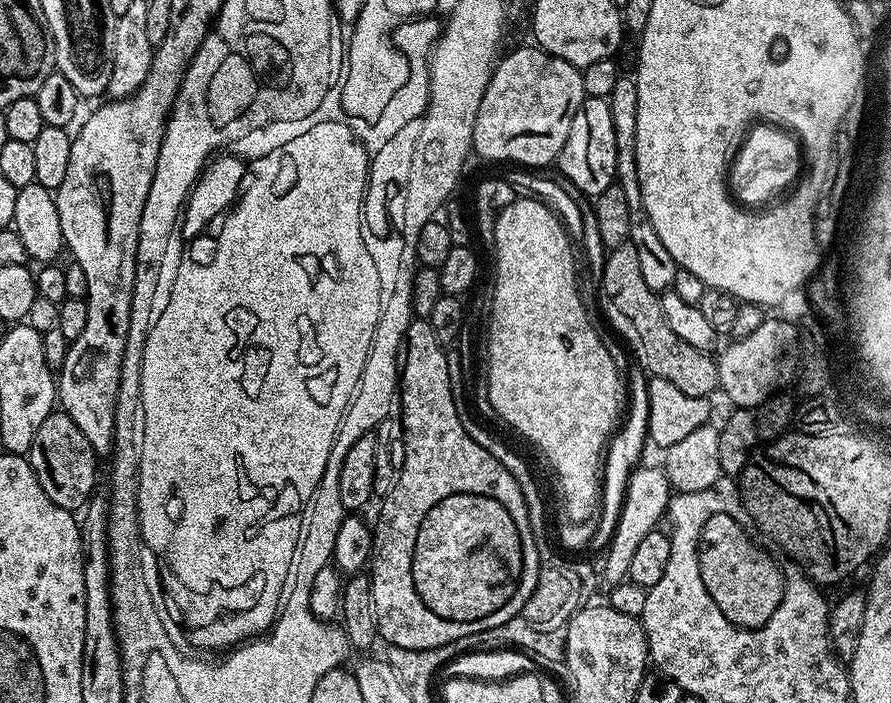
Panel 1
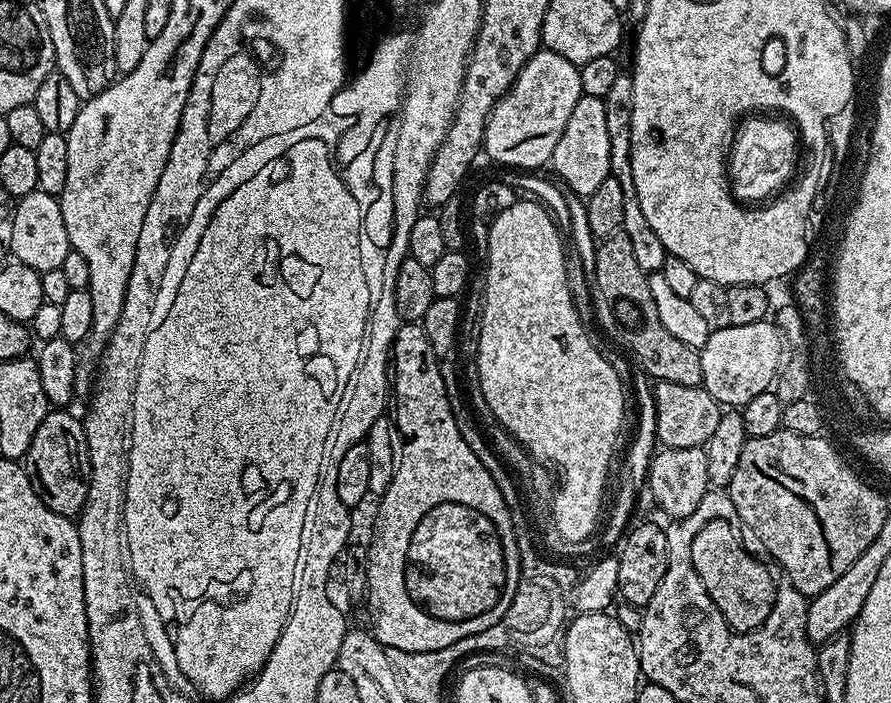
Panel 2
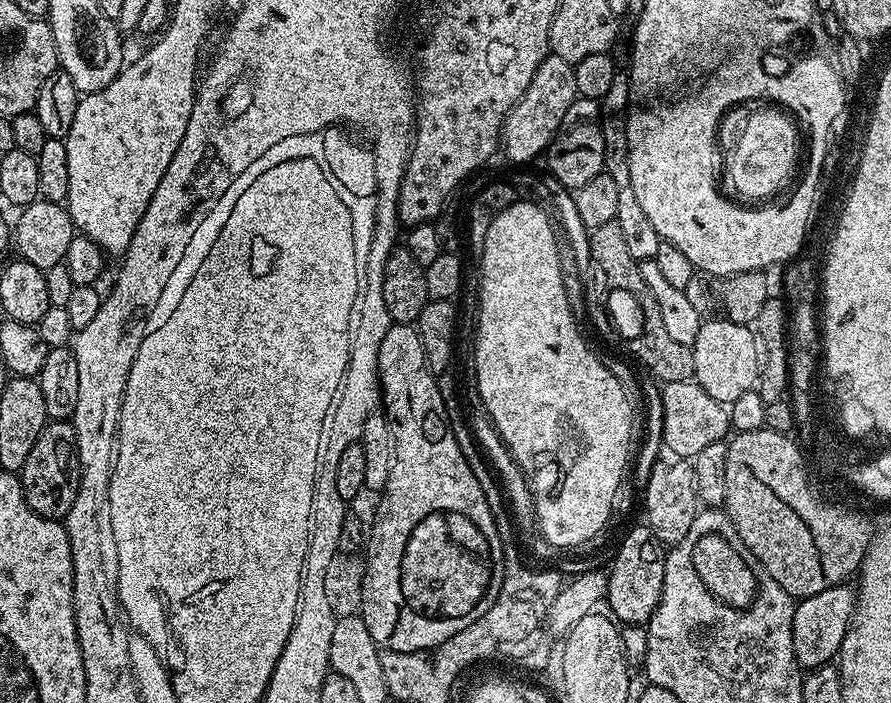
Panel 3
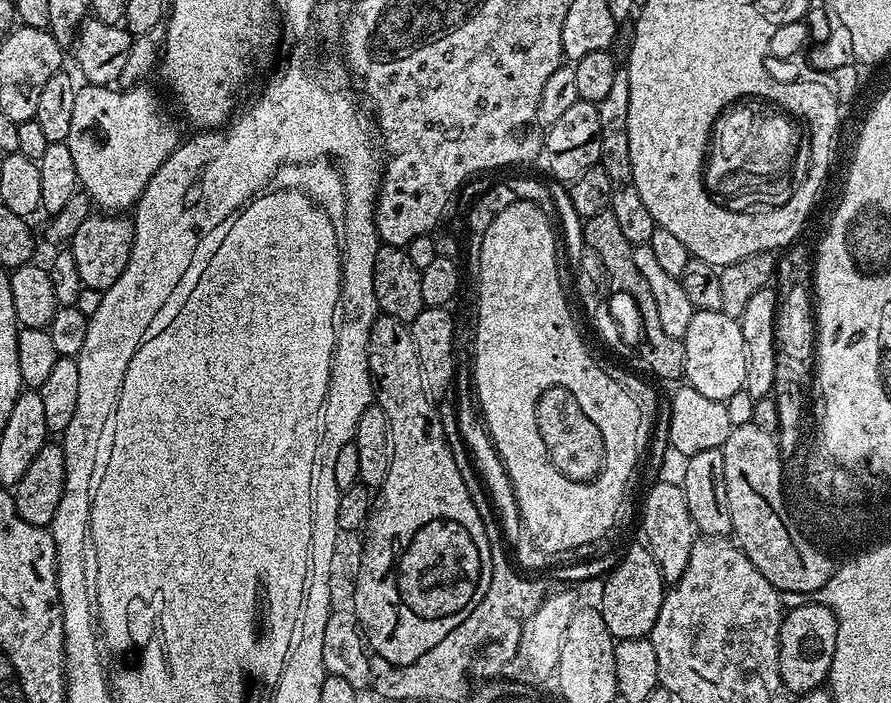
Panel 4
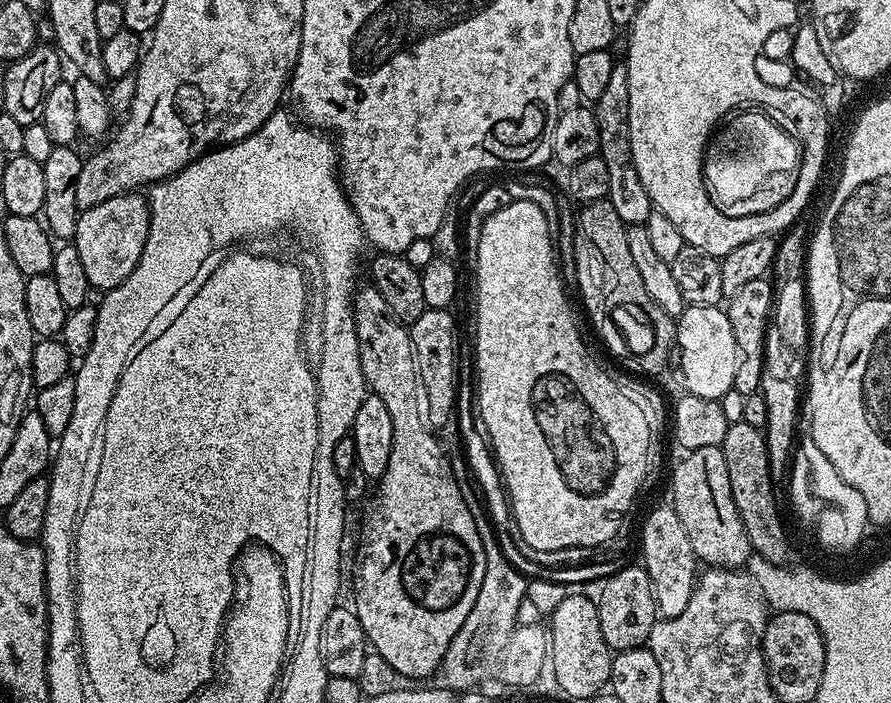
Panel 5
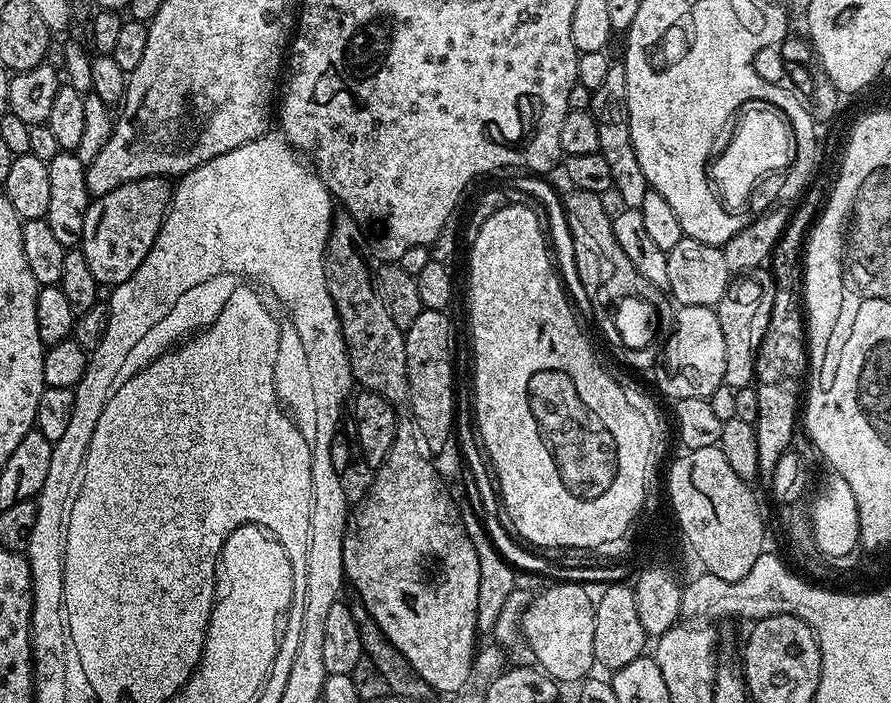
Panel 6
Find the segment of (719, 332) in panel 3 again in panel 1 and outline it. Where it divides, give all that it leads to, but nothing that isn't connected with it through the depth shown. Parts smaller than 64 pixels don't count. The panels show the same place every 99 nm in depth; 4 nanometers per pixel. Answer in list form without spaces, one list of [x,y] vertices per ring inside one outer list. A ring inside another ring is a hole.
[[[766,318],[754,334],[733,339],[733,344],[716,360],[718,388],[737,408],[757,409],[764,400],[777,395],[798,368],[798,328],[784,320]]]

